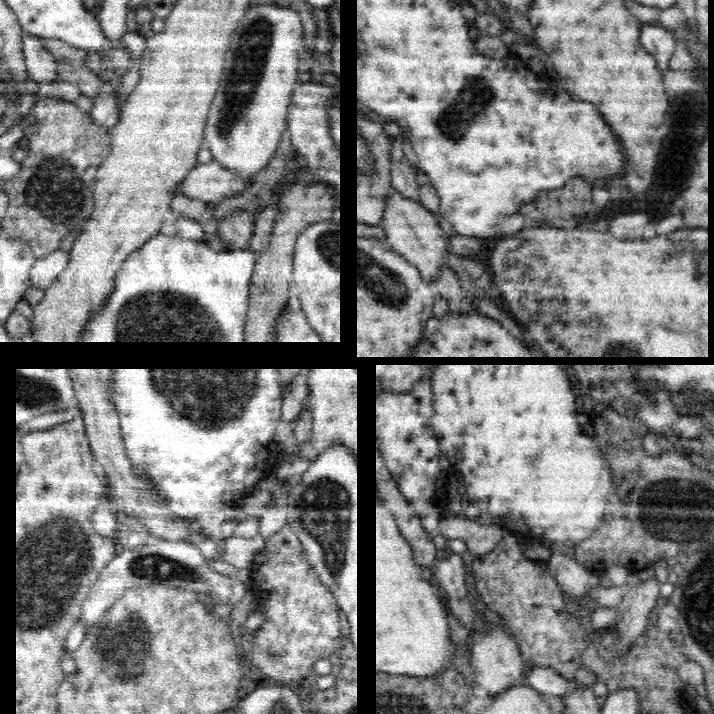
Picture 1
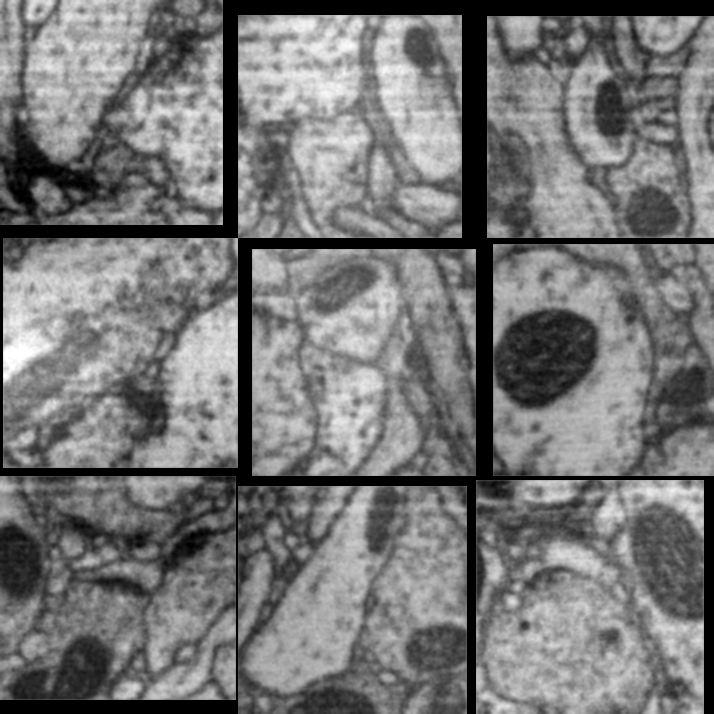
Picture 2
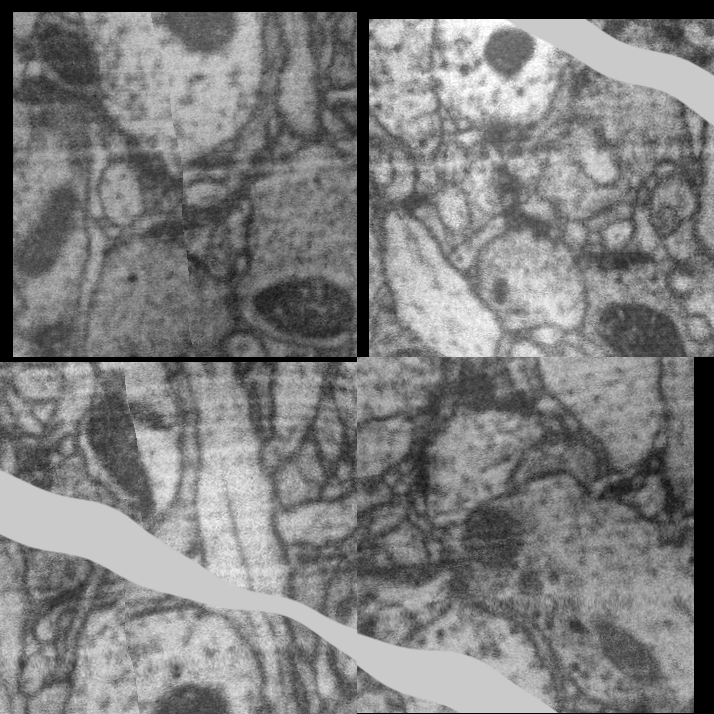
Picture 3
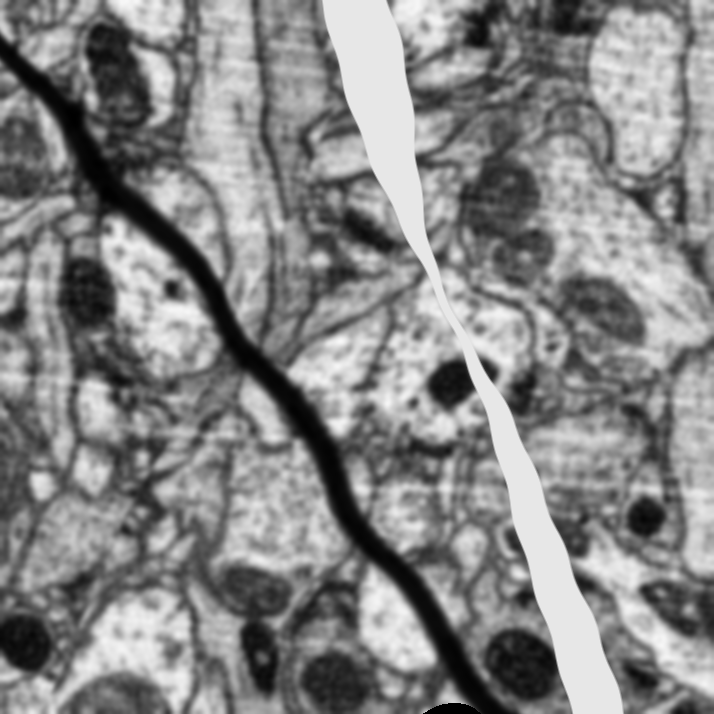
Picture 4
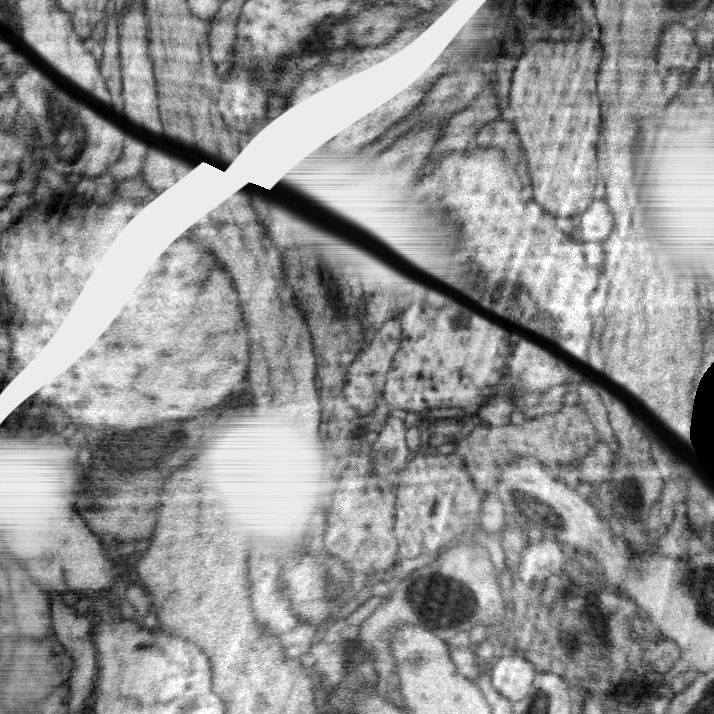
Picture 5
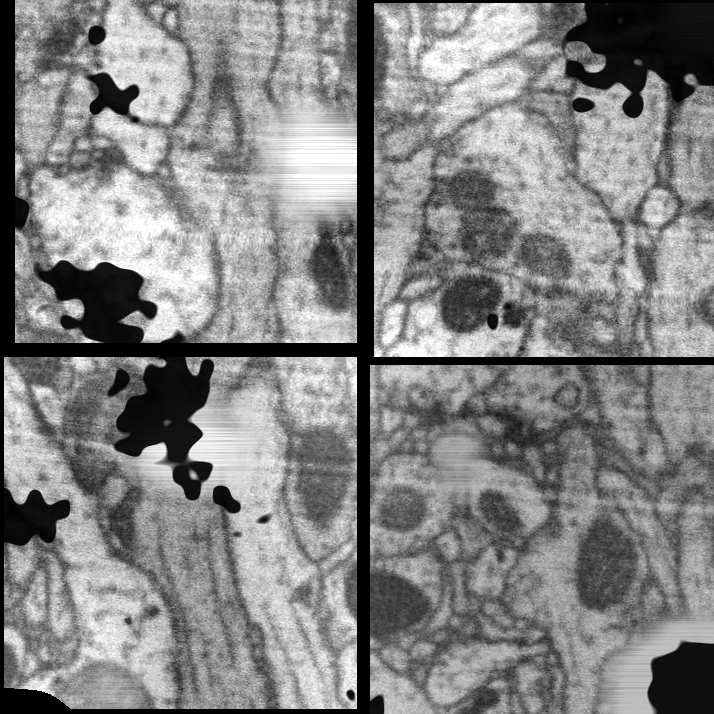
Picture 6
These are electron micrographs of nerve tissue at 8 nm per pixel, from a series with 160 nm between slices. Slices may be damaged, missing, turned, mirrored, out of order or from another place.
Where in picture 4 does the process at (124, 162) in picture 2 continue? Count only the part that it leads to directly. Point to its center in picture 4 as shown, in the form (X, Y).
(582, 118)

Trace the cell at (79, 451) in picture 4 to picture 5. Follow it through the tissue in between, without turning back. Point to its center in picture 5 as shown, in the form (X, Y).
(71, 630)

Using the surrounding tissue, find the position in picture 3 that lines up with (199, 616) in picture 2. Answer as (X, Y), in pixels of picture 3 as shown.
(540, 303)

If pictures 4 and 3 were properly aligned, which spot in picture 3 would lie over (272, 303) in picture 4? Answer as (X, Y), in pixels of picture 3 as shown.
(317, 681)

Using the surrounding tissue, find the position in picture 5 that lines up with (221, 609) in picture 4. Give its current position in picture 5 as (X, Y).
(228, 657)

